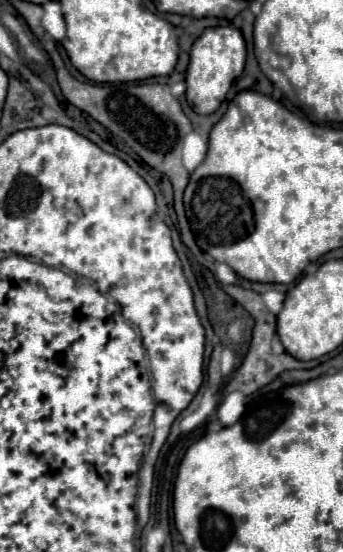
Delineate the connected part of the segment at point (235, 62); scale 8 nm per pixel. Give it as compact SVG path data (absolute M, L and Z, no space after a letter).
M216 26L206 28L200 34L200 38L192 44L190 64L186 70L186 86L188 86L186 100L196 114L212 114L222 104L232 82L242 74L244 60L246 60L246 44L238 28Z

